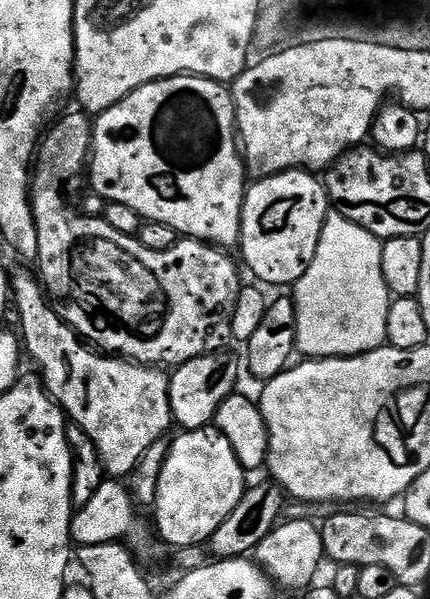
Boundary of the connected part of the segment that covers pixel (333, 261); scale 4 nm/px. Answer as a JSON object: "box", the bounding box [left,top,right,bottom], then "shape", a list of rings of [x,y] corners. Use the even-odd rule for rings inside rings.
{"box":[290,215,393,357],"shape":[[[329,215],[318,254],[290,295],[296,307],[296,347],[305,357],[357,356],[385,347],[386,318],[393,297],[382,278],[382,241],[345,216]]]}

